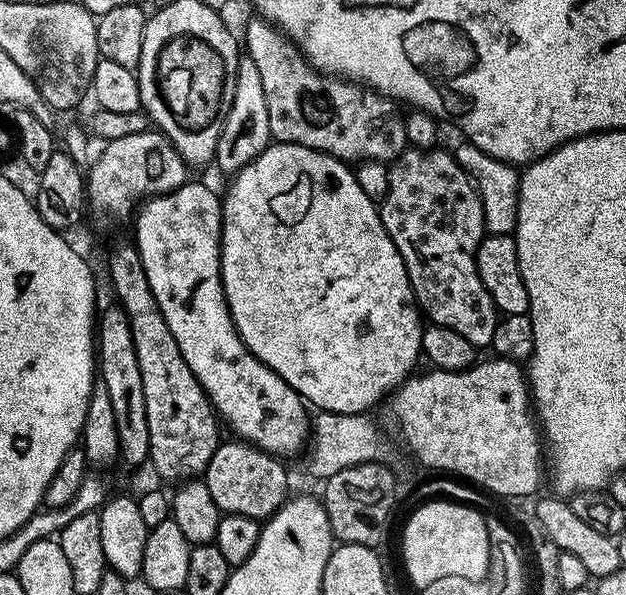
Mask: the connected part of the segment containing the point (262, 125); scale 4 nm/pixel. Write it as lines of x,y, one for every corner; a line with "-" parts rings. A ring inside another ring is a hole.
240,56
237,67
237,87
233,87
233,107
229,107
229,115
225,115
225,123
221,127
221,135
217,139
214,164
219,164
219,169
226,175
240,173
250,161
257,159
261,151
272,144
273,138
269,131
269,110
265,108
265,91
261,87
261,74
257,72
257,66
249,56

